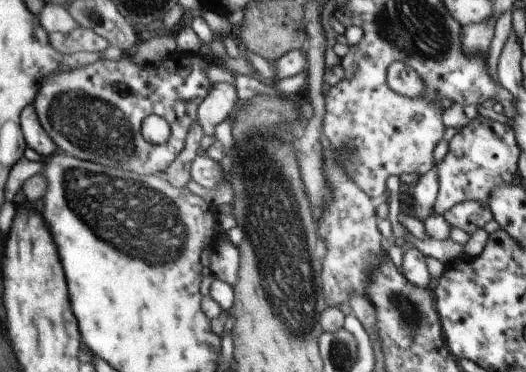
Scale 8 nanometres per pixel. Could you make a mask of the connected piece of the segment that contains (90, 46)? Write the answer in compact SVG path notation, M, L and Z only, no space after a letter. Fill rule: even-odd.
M82 28L63 34L62 32L49 33L49 40L56 51L63 54L76 52L92 52L98 54L109 46L109 41L98 35L93 29Z

